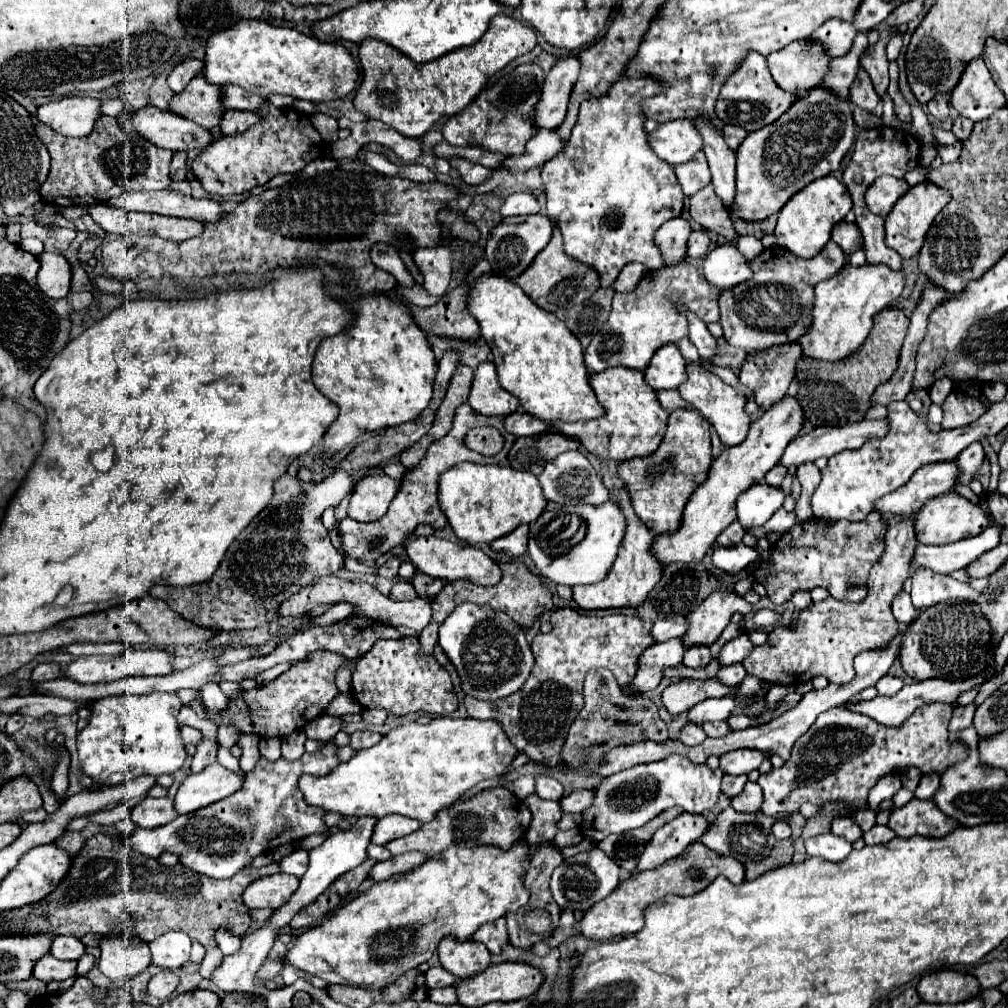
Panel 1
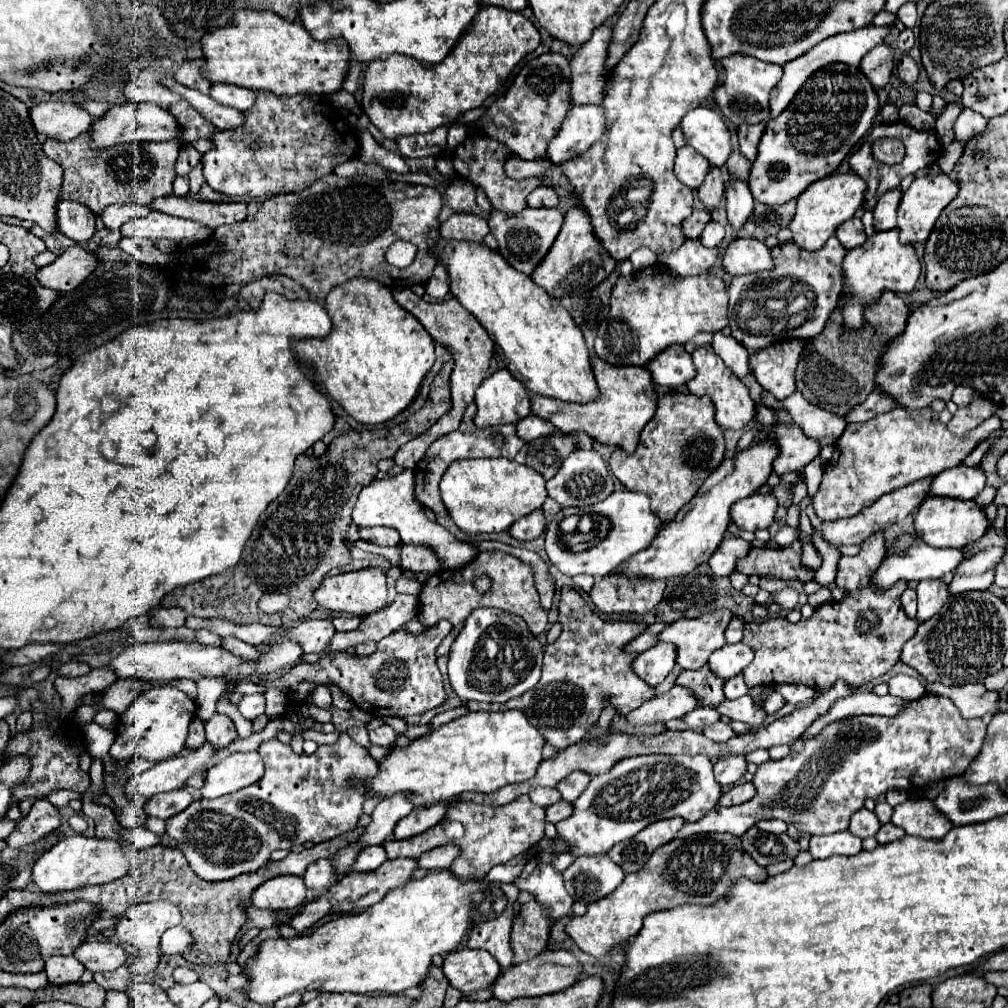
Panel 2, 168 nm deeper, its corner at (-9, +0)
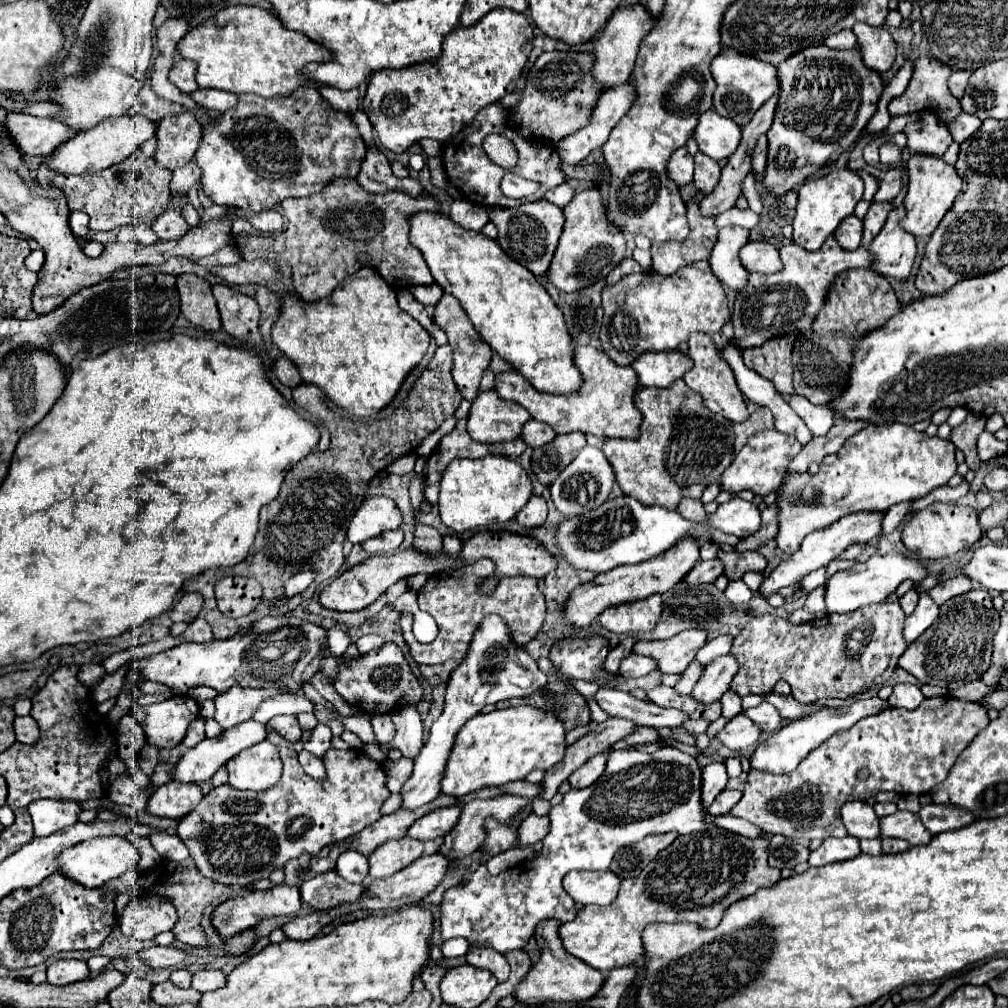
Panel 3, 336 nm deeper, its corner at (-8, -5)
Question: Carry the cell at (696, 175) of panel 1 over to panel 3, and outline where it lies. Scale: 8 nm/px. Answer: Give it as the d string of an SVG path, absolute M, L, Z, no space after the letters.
M685 147L677 149L673 155L671 155L671 161L669 161L669 177L679 185L687 185L693 181L693 157L689 155L689 151Z

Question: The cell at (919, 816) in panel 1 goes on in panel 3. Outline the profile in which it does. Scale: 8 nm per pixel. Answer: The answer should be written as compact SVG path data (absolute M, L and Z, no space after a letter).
M897 811L881 819L881 837L897 837L909 841L909 845L927 845L933 835L923 827L917 813Z

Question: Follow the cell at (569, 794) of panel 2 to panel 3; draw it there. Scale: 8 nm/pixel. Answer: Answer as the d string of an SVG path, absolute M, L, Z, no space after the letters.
M607 755L591 757L583 767L579 767L579 771L575 771L571 775L571 779L567 779L567 783L571 785L571 789L585 789L585 787L593 785L601 777L605 763L607 763Z

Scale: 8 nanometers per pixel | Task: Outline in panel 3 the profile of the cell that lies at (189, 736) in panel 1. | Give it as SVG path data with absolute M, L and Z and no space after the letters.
M195 719L195 721L191 723L185 739L183 739L183 745L185 745L185 747L193 747L193 745L197 745L203 737L205 737L205 733L203 733L203 719Z

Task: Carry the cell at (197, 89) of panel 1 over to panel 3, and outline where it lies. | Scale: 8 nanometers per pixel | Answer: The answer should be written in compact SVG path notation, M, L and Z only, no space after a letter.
M189 111L167 115L157 127L157 153L155 159L167 167L175 169L189 163L195 157L203 135L203 125Z

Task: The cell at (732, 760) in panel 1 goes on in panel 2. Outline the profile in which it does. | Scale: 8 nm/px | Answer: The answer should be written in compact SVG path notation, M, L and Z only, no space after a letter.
M740 754L718 758L718 762L714 764L714 778L722 788L738 784L744 772L746 772L746 760Z

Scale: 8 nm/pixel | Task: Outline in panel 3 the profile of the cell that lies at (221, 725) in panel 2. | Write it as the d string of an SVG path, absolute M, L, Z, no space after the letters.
M231 687L229 691L217 695L215 699L215 721L227 729L251 719L253 711L271 695L277 695L277 689L243 689Z

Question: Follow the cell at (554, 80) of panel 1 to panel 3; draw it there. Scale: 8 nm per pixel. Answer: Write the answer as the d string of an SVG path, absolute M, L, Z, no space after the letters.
M641 5L619 7L613 13L613 17L605 25L603 33L599 35L599 39L595 39L595 49L593 49L595 63L593 63L591 75L595 77L597 83L601 83L603 91L609 91L611 87L619 87L629 79L633 65L635 65L639 43L653 29L653 25L655 25L655 21L649 17L649 13Z

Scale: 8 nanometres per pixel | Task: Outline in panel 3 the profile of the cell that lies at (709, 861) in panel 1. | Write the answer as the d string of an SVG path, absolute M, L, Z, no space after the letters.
M713 827L699 835L683 835L663 849L637 877L621 883L615 903L607 907L583 907L577 919L559 927L567 953L595 969L627 967L641 959L641 931L655 921L693 921L701 927L715 927L729 905L753 895L761 887L773 887L781 871L767 865L767 841L747 839Z

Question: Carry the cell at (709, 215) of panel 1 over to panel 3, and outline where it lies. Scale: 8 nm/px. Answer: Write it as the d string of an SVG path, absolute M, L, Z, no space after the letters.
M703 153L695 155L695 179L693 179L693 183L701 195L709 195L715 189L715 185L719 183L719 175L721 175L721 169L719 169L717 161L709 159Z

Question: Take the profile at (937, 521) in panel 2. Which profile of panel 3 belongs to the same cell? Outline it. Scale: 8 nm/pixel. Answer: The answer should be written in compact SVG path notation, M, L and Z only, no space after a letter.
M931 503L929 507L915 511L903 531L901 539L905 547L919 559L943 559L953 557L959 551L969 549L973 543L977 543L983 537L983 529L979 527L979 511L973 507L963 507L957 503Z

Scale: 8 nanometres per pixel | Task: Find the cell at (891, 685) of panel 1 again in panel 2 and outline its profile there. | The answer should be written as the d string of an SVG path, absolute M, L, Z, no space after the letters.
M904 674L890 678L888 686L890 686L890 694L896 696L896 698L900 698L900 700L904 700L904 702L918 700L918 698L922 698L926 694L924 686L916 678L904 676Z

